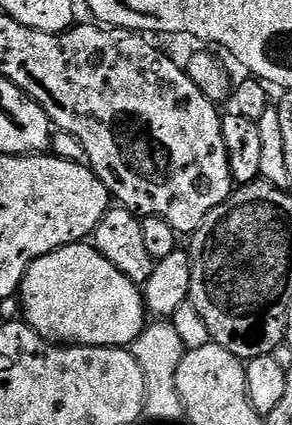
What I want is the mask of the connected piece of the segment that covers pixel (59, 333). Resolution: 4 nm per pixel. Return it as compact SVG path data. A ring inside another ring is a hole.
M89 242L69 243L40 257L26 270L20 288L20 300L26 310L24 322L39 335L59 345L74 344L80 347L124 347L129 348L148 326L148 308L139 284L134 283L108 257L98 252Z

